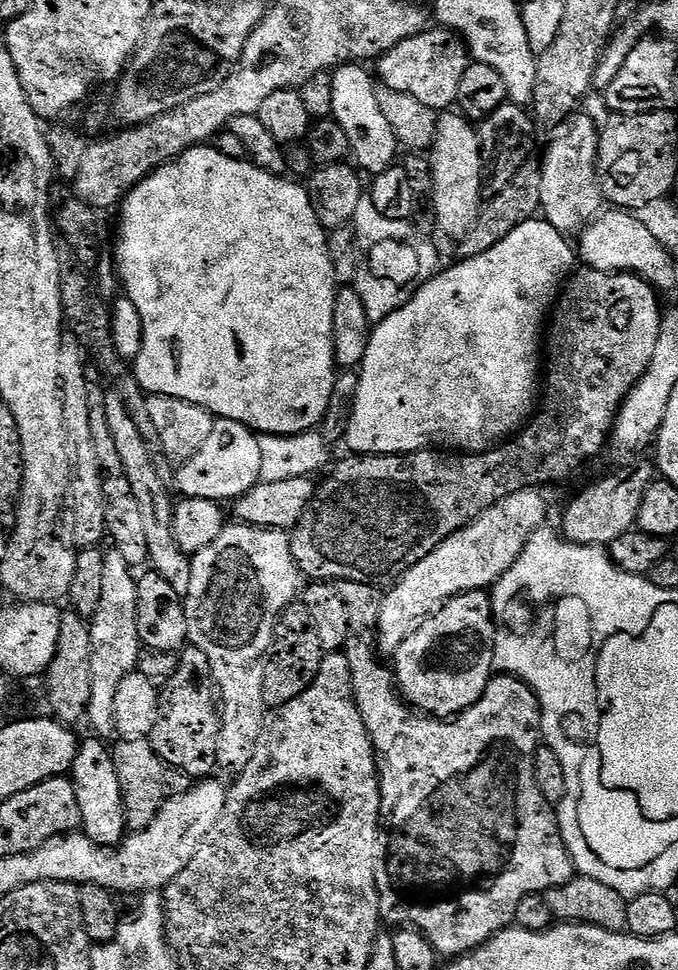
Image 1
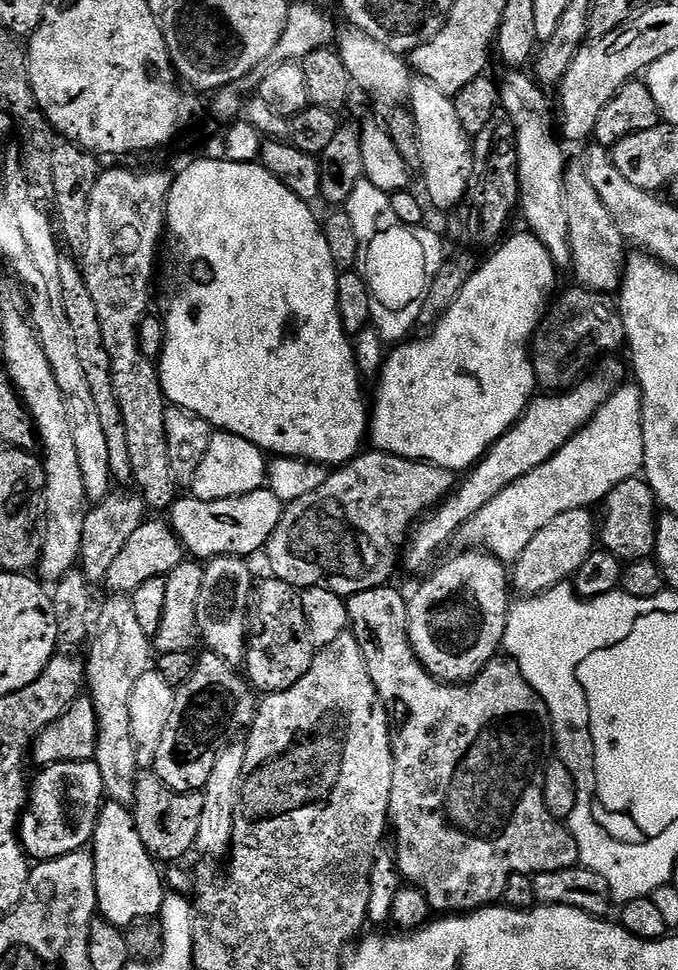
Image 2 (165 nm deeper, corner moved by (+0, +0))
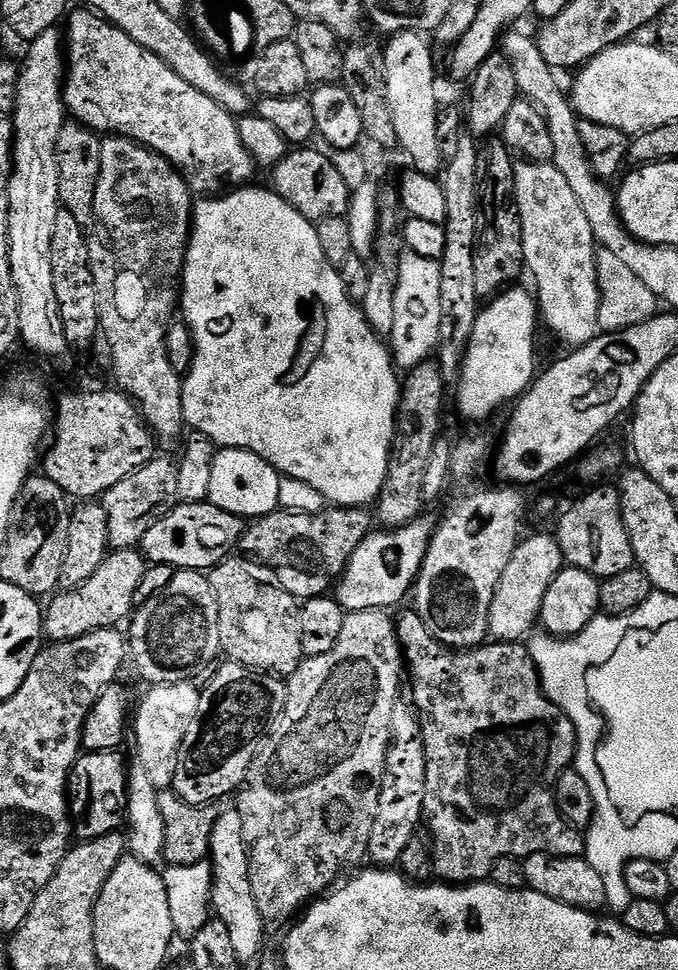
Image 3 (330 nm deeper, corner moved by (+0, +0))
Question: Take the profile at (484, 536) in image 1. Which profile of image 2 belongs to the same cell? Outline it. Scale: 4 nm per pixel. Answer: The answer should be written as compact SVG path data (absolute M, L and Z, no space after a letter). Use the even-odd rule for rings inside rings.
M635 383L621 384L576 435L546 462L506 486L460 527L458 540L468 550L483 550L505 562L514 562L530 546L530 538L554 522L558 514L575 508L591 509L608 497L618 482L640 476L644 466L642 394Z

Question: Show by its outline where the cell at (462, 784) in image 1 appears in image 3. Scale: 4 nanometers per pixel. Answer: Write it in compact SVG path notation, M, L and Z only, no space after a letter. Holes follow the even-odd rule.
M408 610L395 617L396 637L400 640L402 660L406 665L406 676L412 679L412 697L410 703L420 715L422 738L426 746L426 802L424 803L424 820L427 835L432 846L432 871L443 883L453 886L479 884L492 875L494 866L502 858L514 857L523 860L525 856L546 854L558 858L581 858L586 852L586 836L583 831L567 824L556 805L556 783L564 769L573 767L576 759L576 731L574 722L545 694L540 687L540 675L532 657L529 645L524 642L485 642L471 650L453 650L445 648L430 634L426 622L415 610Z

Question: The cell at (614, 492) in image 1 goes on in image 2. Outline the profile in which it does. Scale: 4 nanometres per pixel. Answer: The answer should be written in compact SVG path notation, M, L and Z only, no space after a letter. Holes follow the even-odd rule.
M587 508L566 510L566 514L558 514L554 522L542 526L542 530L530 538L530 546L526 546L526 550L522 550L522 554L514 561L510 580L515 591L517 588L524 596L536 596L571 581L578 566L582 566L582 562L586 562L588 555L593 552L598 540L598 524L595 519L592 521L592 514Z

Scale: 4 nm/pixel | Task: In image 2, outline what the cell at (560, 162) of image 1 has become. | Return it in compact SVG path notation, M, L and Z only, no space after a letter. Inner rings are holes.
M569 167L564 173L564 209L566 222L570 226L570 272L576 275L575 283L592 292L619 293L622 265L626 259L626 241L614 218L610 218L610 210L602 206L598 190L594 190L594 186L590 186L590 182L584 177L583 167Z

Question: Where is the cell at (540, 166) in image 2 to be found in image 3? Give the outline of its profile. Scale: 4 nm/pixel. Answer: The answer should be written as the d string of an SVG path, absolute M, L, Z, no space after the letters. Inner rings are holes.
M520 162L515 165L514 175L510 180L510 188L518 206L518 214L522 222L522 246L524 247L524 262L527 271L532 272L532 280L536 283L534 295L538 301L538 312L542 324L549 328L569 349L580 348L589 344L600 332L598 322L598 306L600 291L598 290L598 274L596 273L596 254L598 245L590 230L590 222L578 198L574 198L570 185L562 170L549 162Z

